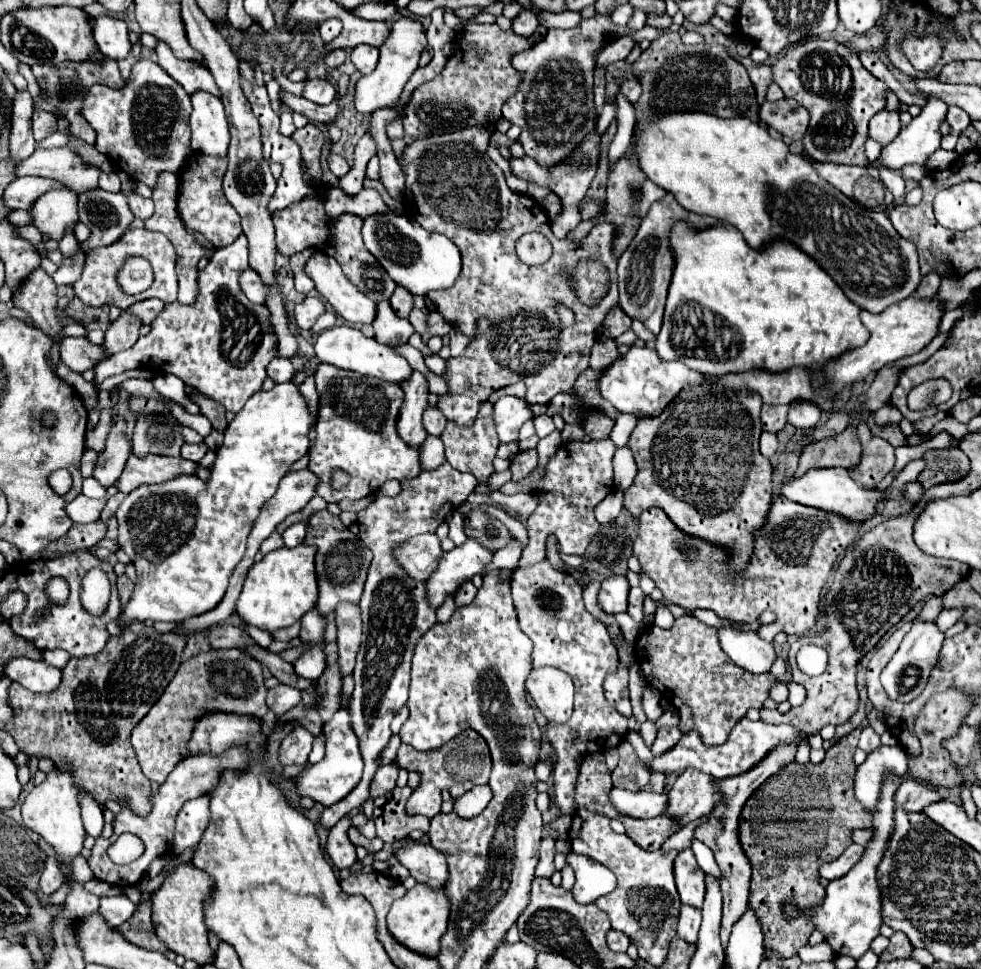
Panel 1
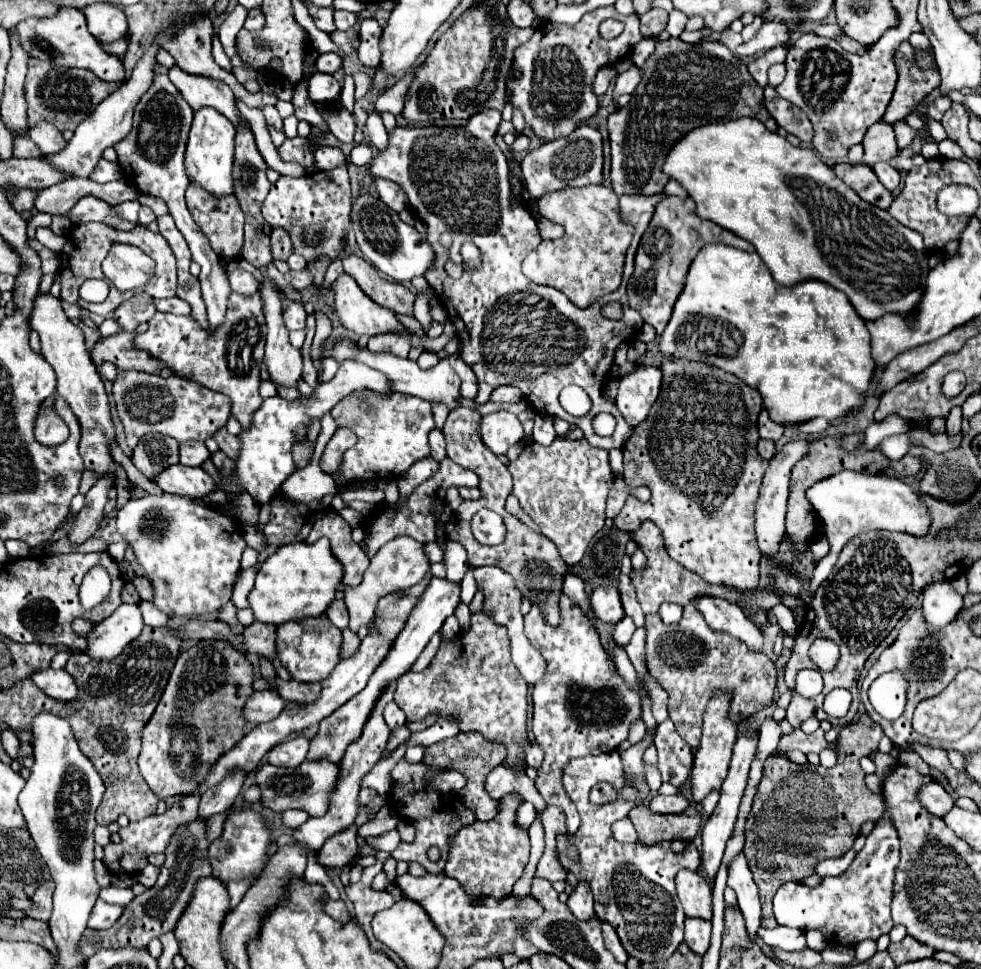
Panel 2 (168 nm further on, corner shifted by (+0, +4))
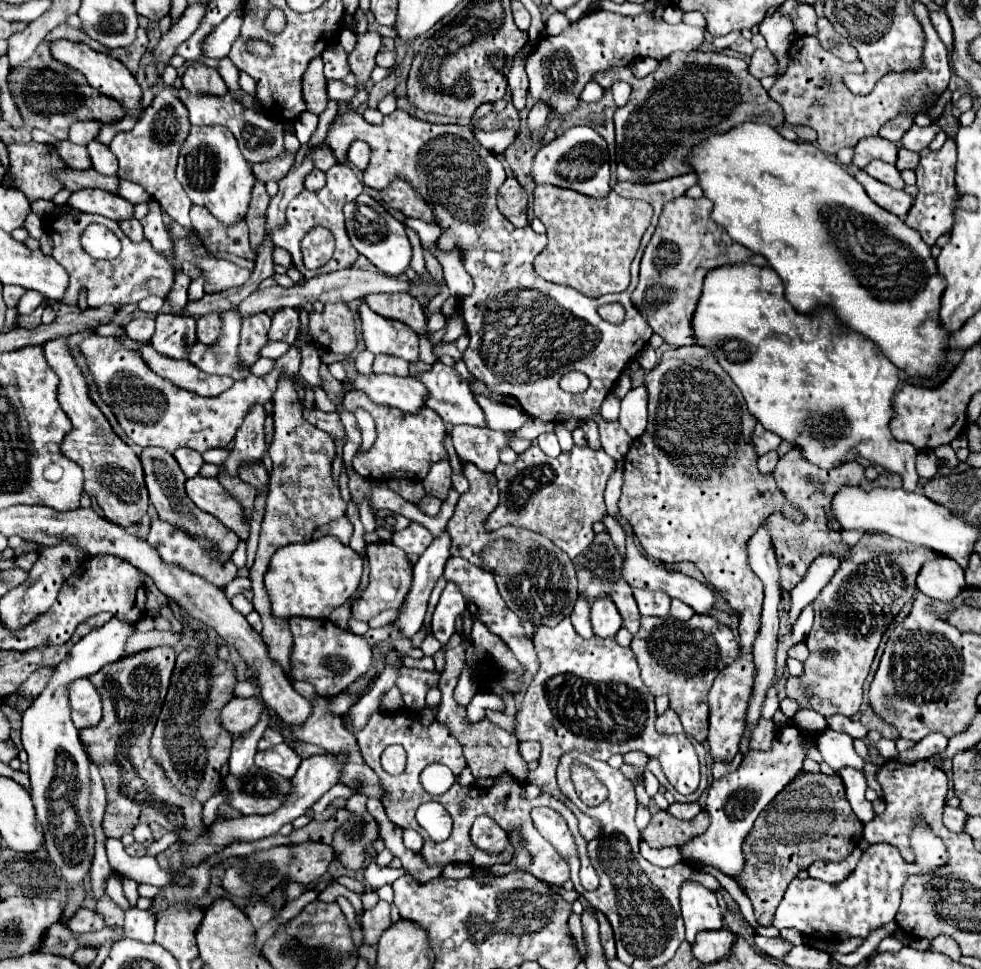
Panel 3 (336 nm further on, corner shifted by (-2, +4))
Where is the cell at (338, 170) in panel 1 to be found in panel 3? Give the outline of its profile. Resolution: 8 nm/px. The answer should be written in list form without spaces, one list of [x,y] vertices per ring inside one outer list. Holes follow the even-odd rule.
[[[324,144],[314,152],[314,166],[322,172],[326,172],[328,168],[332,168],[336,164],[336,156],[332,156],[332,150]]]

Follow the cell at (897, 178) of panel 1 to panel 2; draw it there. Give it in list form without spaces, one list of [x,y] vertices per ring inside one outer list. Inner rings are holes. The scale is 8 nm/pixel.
[[[878,162],[878,164],[872,166],[872,170],[874,170],[874,174],[878,176],[878,180],[880,180],[888,190],[898,188],[898,184],[900,184],[900,172],[894,170],[888,162]]]

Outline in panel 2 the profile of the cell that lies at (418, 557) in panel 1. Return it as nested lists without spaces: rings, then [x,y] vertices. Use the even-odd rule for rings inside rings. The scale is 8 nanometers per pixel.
[[[398,536],[398,538],[390,540],[388,544],[384,544],[370,558],[370,566],[366,568],[362,582],[356,588],[350,588],[350,586],[344,588],[344,602],[346,602],[346,608],[350,612],[350,630],[358,632],[360,626],[368,624],[374,618],[374,612],[378,608],[380,598],[418,584],[418,580],[422,580],[422,576],[428,570],[430,570],[430,562],[424,556],[422,544],[418,544],[416,540],[410,540],[410,536]]]

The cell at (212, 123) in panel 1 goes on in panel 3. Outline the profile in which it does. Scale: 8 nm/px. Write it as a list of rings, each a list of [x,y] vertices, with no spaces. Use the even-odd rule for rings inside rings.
[[[192,126],[178,158],[176,178],[194,204],[206,206],[220,222],[234,224],[242,220],[250,202],[254,176],[244,160],[236,138],[224,126]]]

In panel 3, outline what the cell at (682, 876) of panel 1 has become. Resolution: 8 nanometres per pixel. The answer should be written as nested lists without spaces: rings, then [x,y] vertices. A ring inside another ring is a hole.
[[[692,880],[684,882],[680,888],[682,916],[686,924],[686,940],[692,944],[696,934],[702,930],[720,930],[722,914],[712,890],[696,884]]]

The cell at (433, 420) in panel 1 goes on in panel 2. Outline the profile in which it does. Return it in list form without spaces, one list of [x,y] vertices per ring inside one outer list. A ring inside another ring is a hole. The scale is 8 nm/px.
[[[432,430],[430,432],[430,446],[432,446],[432,458],[436,462],[442,462],[446,458],[446,442],[444,442],[444,434],[440,430]]]

